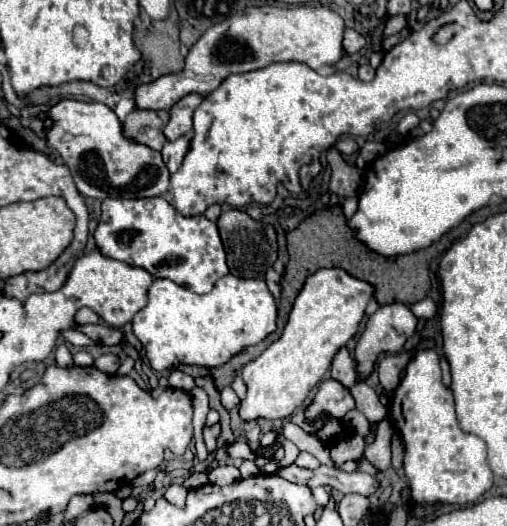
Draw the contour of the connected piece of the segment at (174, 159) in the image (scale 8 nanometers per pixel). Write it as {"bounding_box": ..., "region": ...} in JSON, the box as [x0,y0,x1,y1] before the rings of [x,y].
{"bounding_box":[161,136,191,174],"region":[[[181,136],[179,140],[165,142],[165,146],[163,146],[161,154],[163,154],[163,160],[165,160],[165,164],[167,164],[167,168],[169,168],[169,172],[171,172],[171,174],[179,170],[181,162],[183,162],[183,158],[185,158],[187,150],[189,150],[189,142],[191,142],[191,138],[189,138],[189,136]]]}

